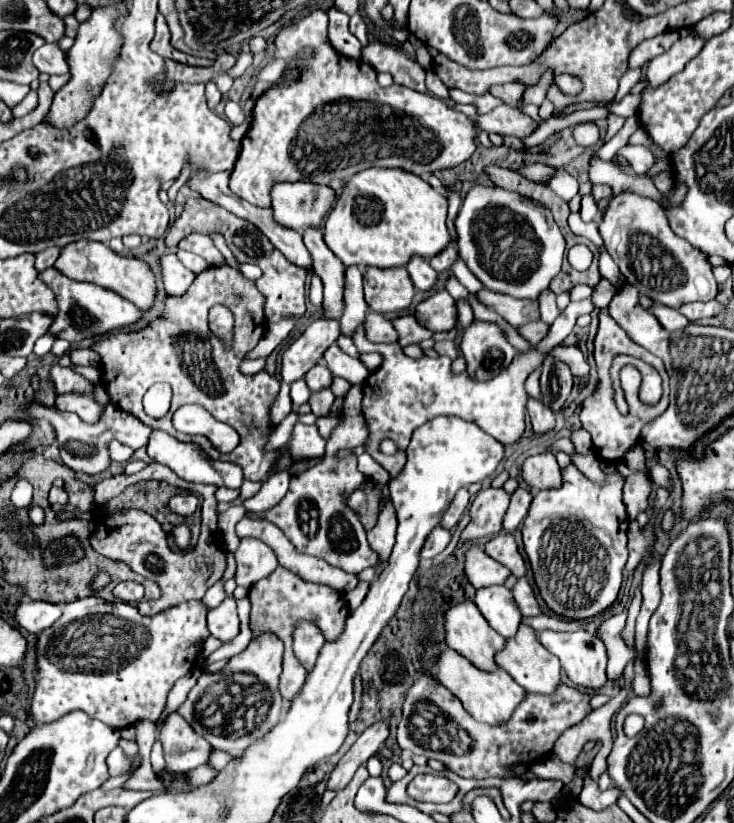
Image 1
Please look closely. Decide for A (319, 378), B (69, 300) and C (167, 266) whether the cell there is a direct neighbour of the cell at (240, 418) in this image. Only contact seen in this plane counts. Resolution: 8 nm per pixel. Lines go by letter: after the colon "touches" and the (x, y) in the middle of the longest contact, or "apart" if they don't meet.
A: apart
B: touches (113, 330)
C: touches (186, 291)

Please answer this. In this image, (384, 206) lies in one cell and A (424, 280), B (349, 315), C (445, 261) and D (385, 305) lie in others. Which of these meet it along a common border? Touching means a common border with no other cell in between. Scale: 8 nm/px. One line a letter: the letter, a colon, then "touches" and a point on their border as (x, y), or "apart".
A: touches (417, 255)
B: touches (353, 264)
C: touches (440, 251)
D: touches (383, 268)

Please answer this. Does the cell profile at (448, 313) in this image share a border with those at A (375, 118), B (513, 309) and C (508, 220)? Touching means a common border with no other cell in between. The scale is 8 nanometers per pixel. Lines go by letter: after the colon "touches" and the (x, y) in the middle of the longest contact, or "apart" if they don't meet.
A: apart
B: apart
C: apart

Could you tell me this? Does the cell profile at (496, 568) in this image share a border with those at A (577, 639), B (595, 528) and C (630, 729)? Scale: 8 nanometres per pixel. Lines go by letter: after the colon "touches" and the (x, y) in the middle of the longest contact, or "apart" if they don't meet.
A: apart
B: apart
C: apart

